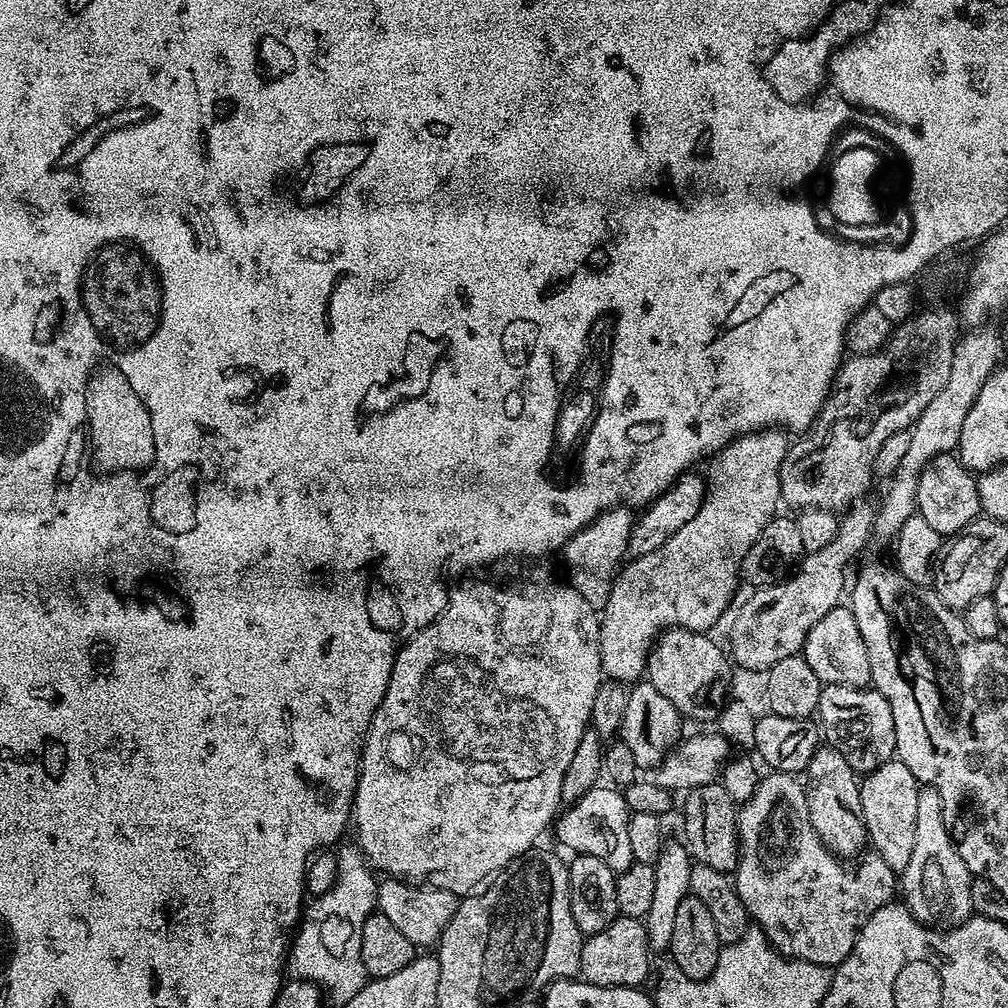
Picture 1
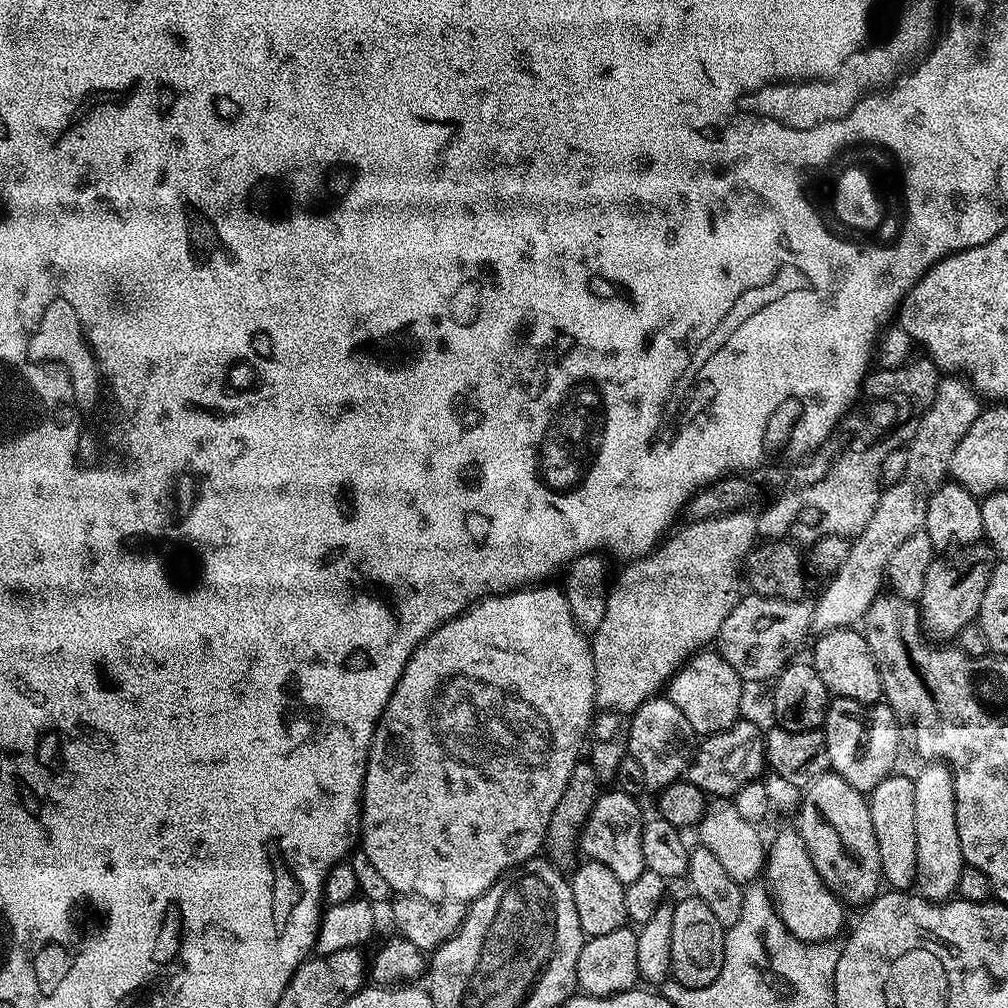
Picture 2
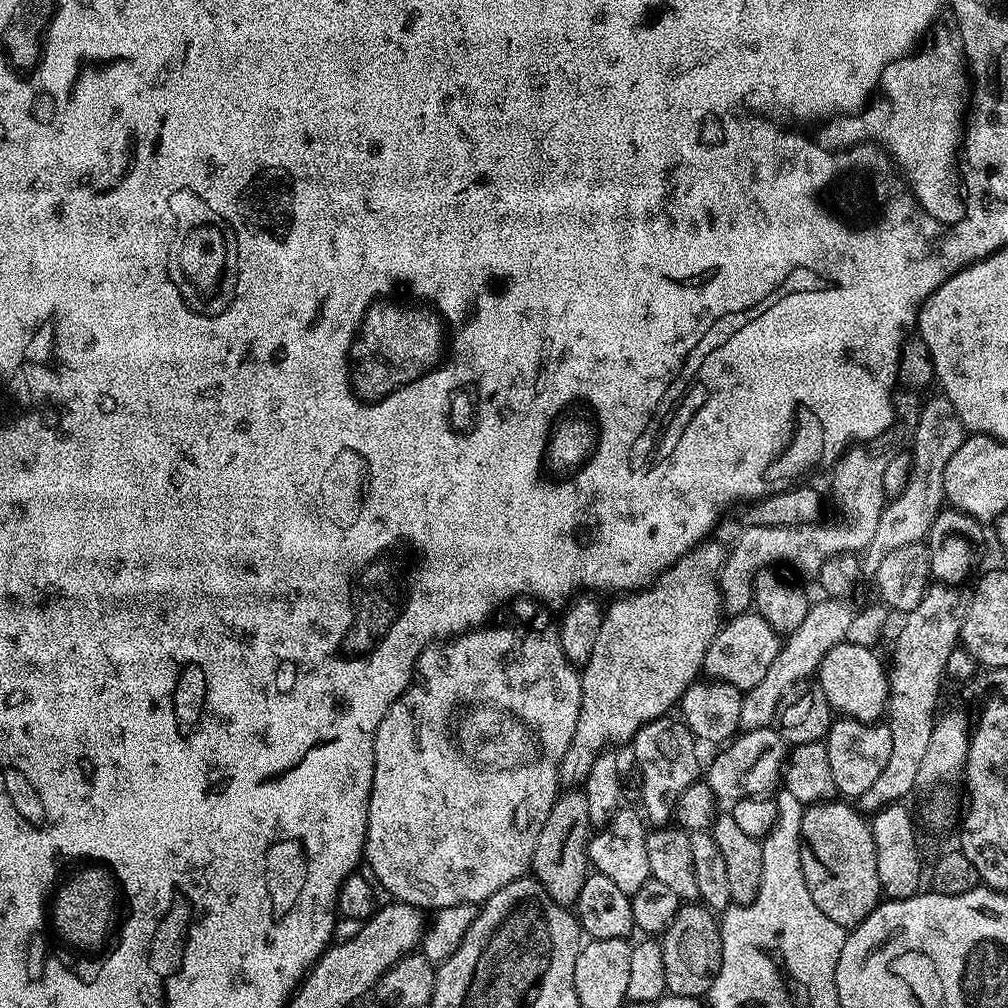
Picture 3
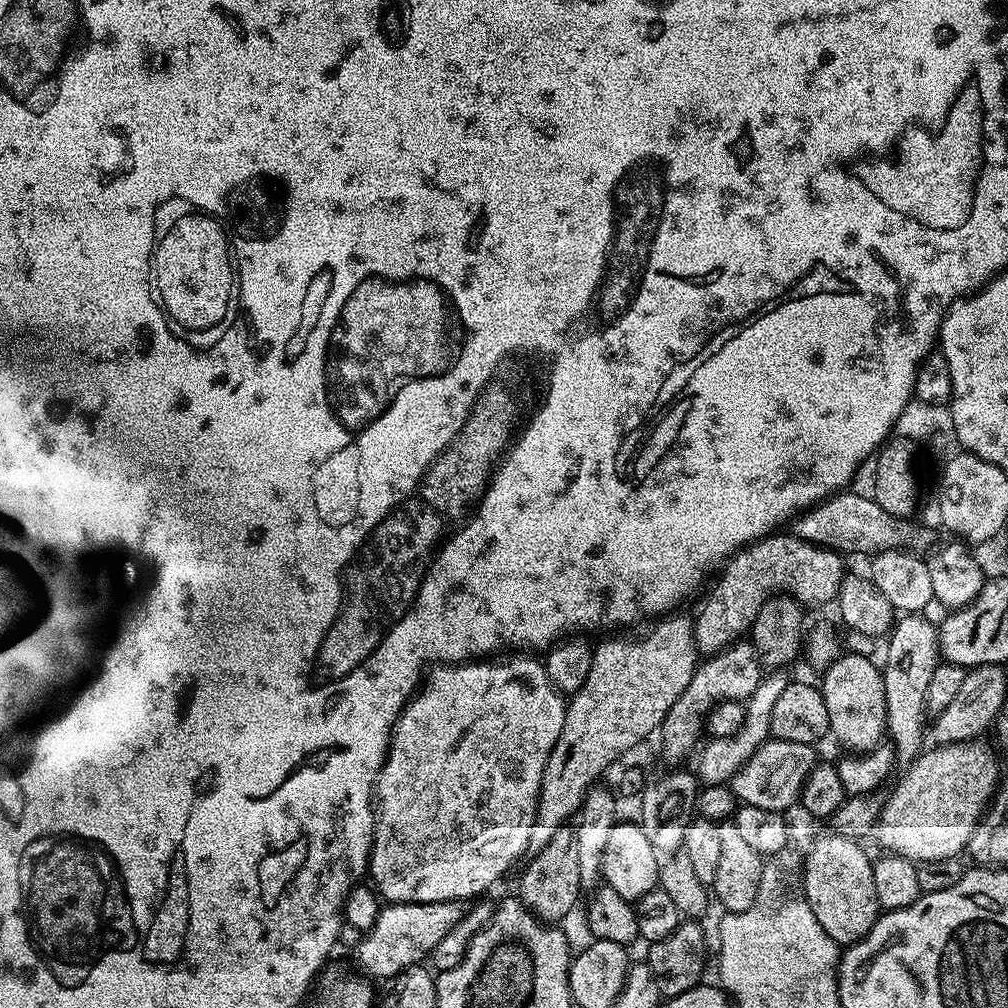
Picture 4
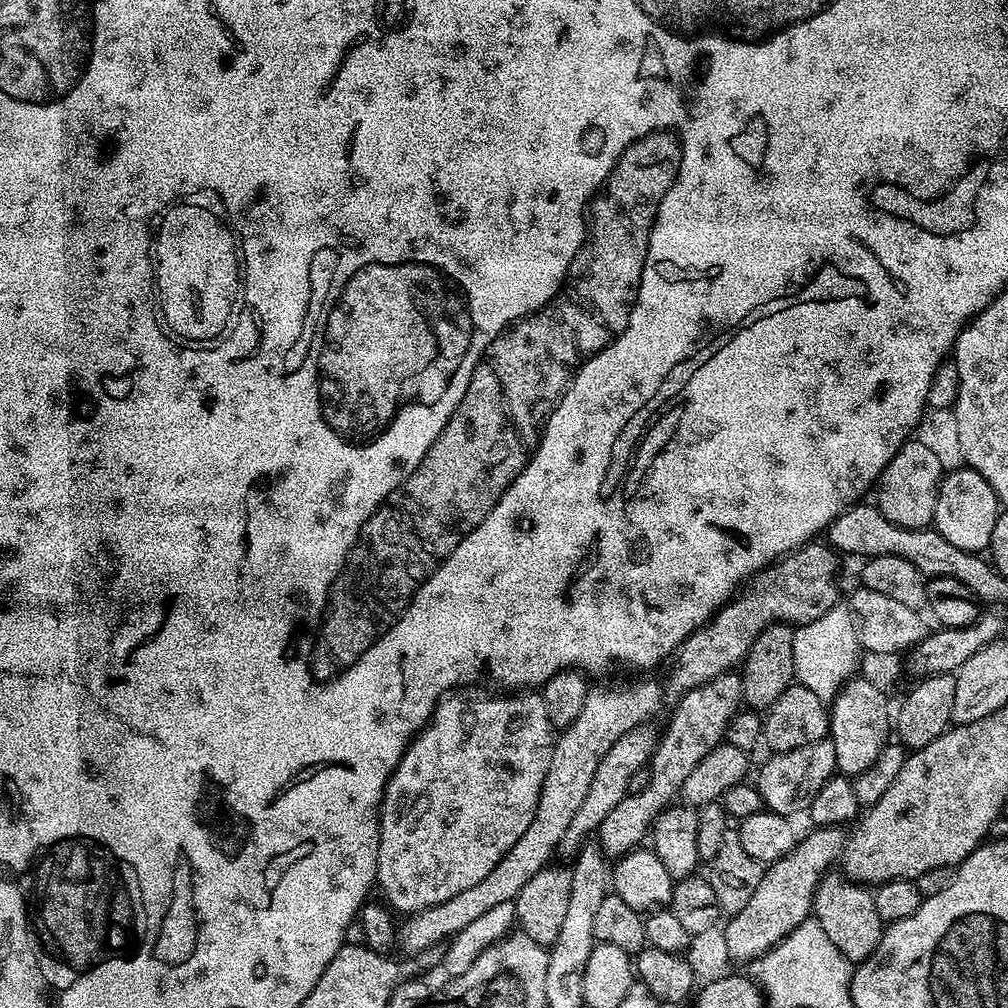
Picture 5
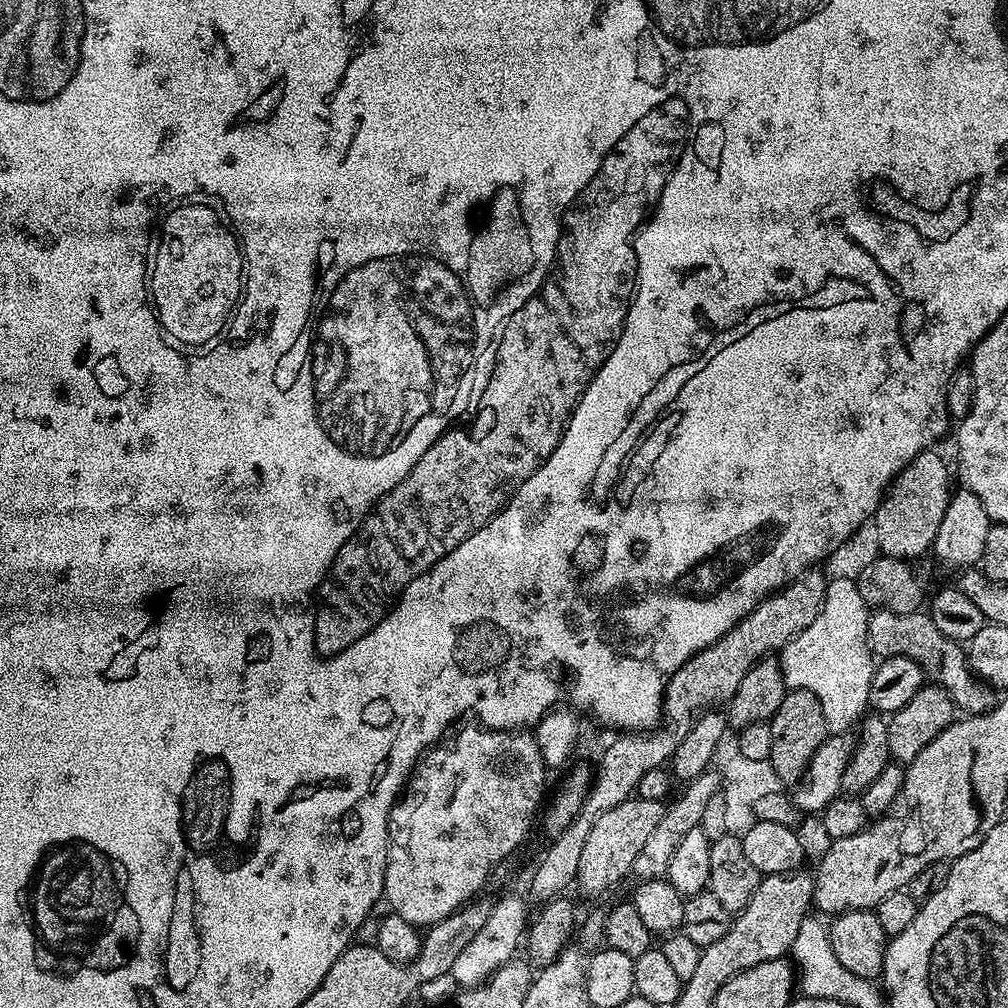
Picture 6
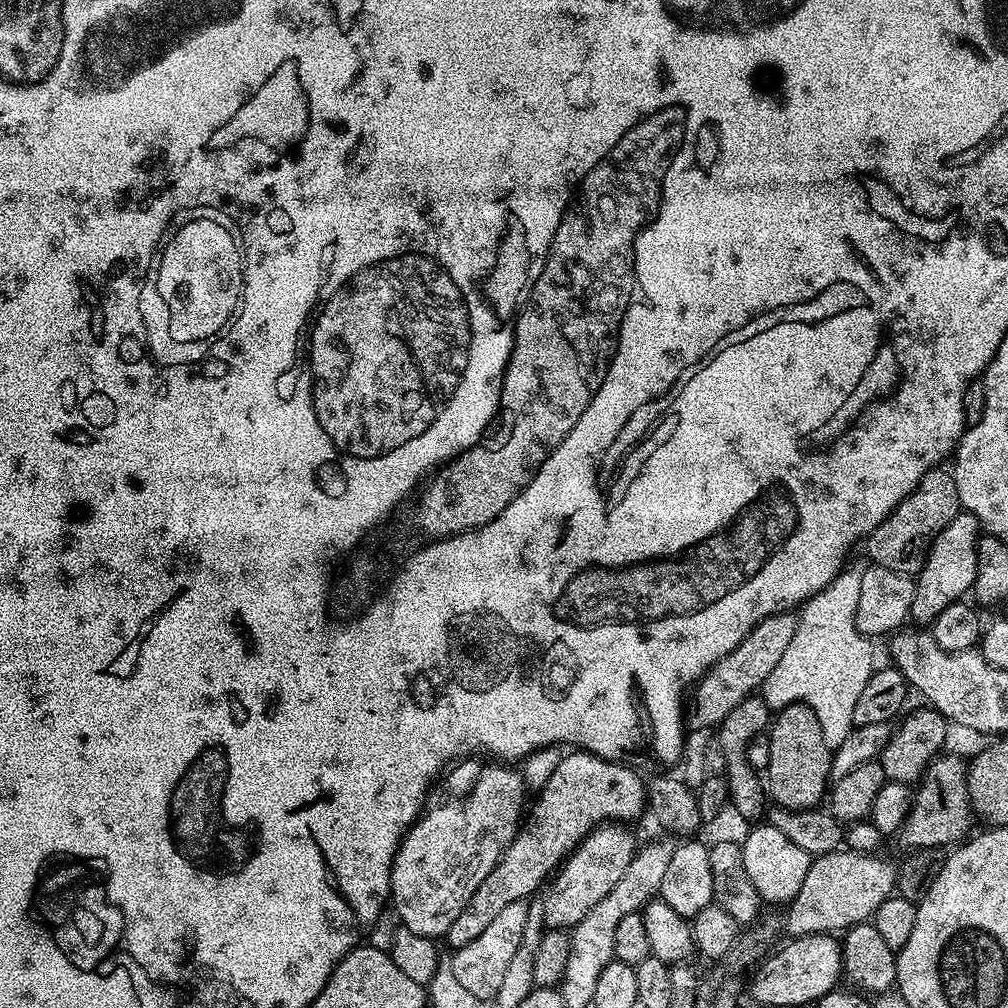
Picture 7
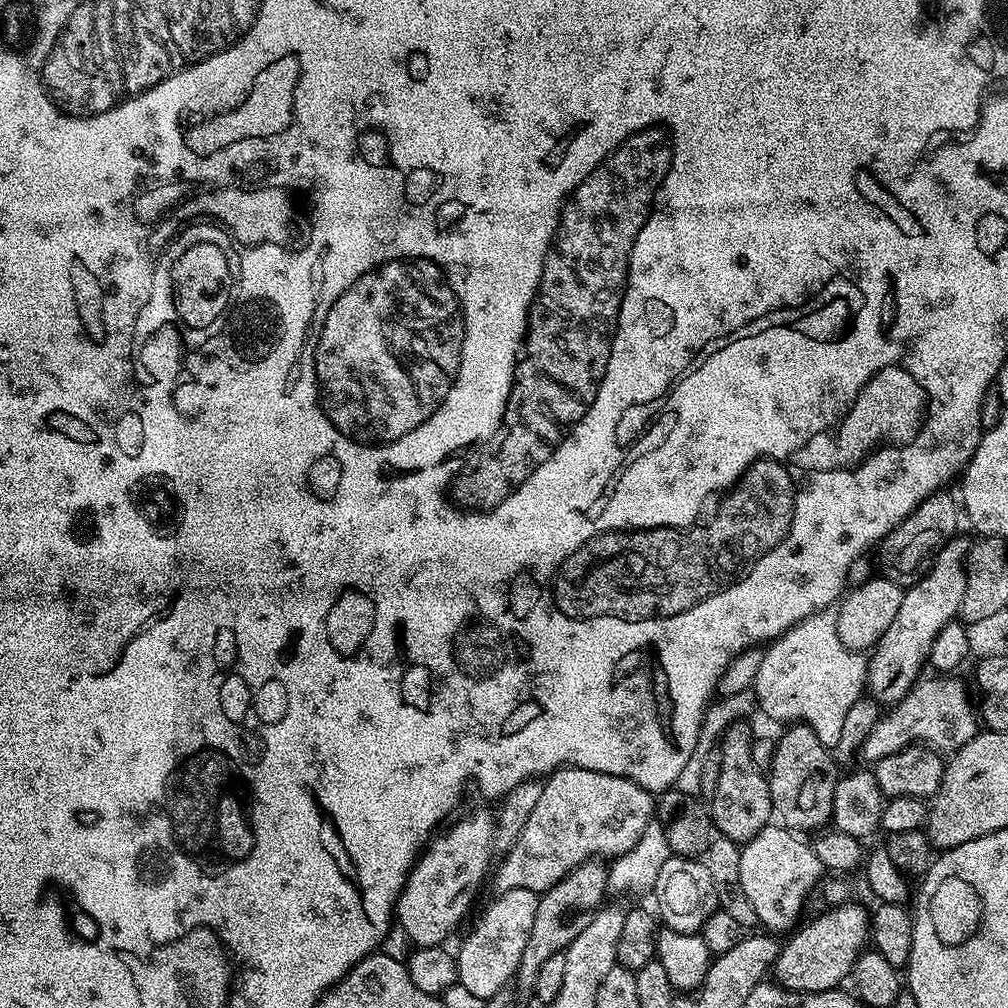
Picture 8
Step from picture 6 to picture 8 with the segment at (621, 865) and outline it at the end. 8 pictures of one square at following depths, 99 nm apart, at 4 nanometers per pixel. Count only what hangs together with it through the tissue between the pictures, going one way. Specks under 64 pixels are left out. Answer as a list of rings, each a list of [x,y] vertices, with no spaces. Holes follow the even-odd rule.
[[[599,859],[587,860],[574,870],[570,870],[570,874],[566,874],[562,878],[562,882],[558,882],[540,896],[538,910],[534,910],[534,926],[530,930],[530,939],[526,942],[526,950],[522,950],[522,962],[514,977],[515,983],[520,983],[519,991],[521,993],[523,993],[522,991],[531,993],[535,989],[538,982],[538,970],[541,969],[543,963],[554,954],[567,952],[570,942],[574,942],[574,938],[578,938],[578,934],[582,934],[582,930],[586,930],[586,926],[590,926],[592,917],[605,903],[604,896],[606,897],[608,892],[608,868],[604,864],[603,866],[600,864],[603,863]]]

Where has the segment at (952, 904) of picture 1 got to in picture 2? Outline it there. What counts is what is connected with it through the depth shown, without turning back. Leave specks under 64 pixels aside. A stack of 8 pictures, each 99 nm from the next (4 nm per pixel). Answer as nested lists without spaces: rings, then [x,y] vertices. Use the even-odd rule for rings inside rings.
[[[928,762],[914,776],[914,834],[918,838],[918,866],[915,891],[924,899],[947,902],[956,896],[958,874],[966,867],[962,842],[958,842],[958,818],[954,798],[954,778],[948,765]]]

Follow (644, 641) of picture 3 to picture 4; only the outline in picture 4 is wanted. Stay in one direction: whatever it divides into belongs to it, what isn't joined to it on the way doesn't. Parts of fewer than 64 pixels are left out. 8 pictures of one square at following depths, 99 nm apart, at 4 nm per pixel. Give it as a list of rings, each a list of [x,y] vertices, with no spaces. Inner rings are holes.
[[[668,614],[657,619],[653,623],[656,625],[645,636],[636,636],[633,640],[620,636],[617,640],[604,640],[595,645],[590,674],[586,674],[586,682],[567,701],[568,716],[564,719],[564,729],[558,742],[554,742],[554,750],[546,762],[536,825],[534,830],[530,830],[529,853],[541,852],[557,830],[579,813],[586,794],[599,781],[596,779],[615,760],[622,759],[631,748],[638,747],[652,731],[653,735],[663,725],[670,706],[682,698],[682,690],[690,686],[690,678],[694,678],[698,663],[696,630],[693,617],[691,620],[688,616],[676,615],[680,614]]]

